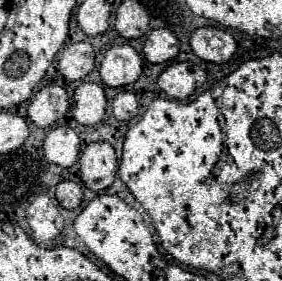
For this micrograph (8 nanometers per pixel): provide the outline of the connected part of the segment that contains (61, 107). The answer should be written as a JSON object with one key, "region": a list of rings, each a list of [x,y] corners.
{"region":[[[50,83],[34,95],[34,99],[28,107],[28,117],[32,119],[32,123],[36,127],[48,129],[58,119],[62,119],[66,115],[68,105],[70,105],[66,99],[68,99],[66,89],[56,85],[56,83]]]}

